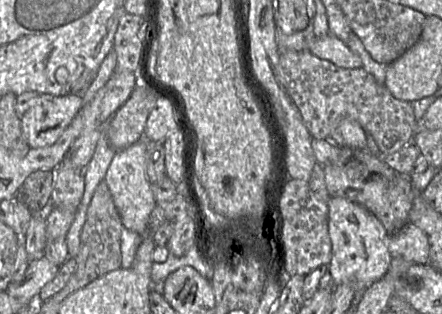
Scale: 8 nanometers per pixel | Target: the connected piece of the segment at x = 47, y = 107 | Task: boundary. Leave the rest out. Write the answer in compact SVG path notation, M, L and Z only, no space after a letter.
M68 93L63 96L40 94L21 116L22 133L31 148L44 148L54 144L83 106L83 98Z

